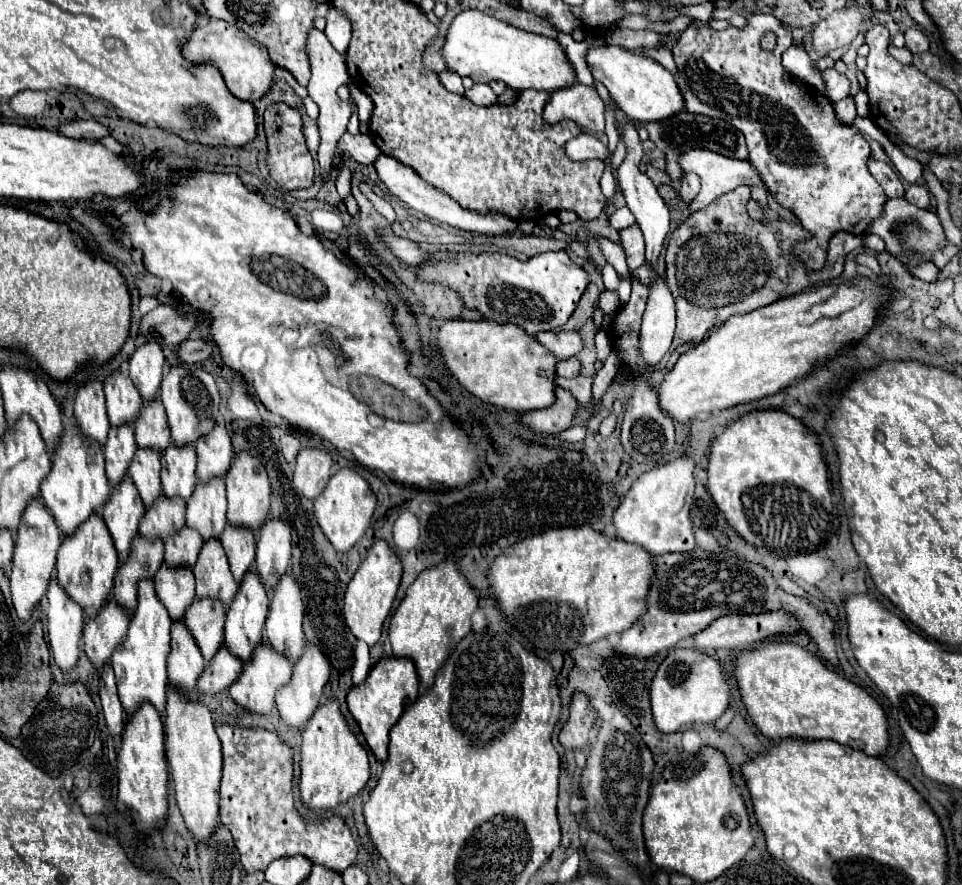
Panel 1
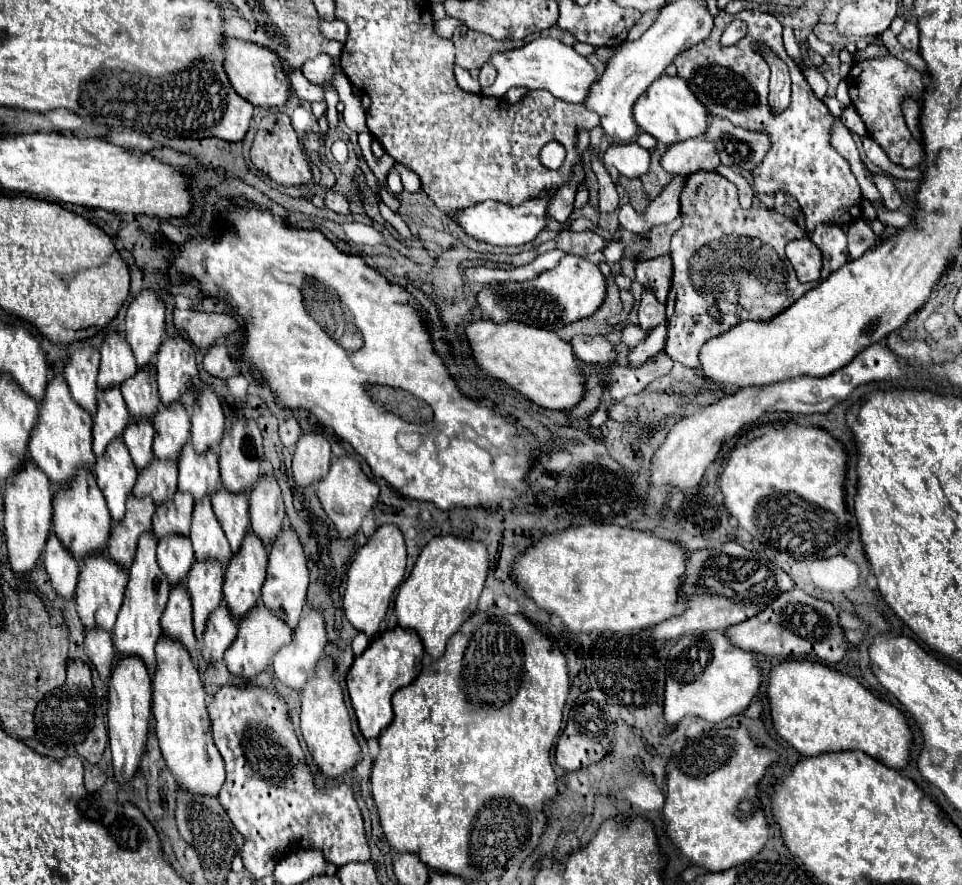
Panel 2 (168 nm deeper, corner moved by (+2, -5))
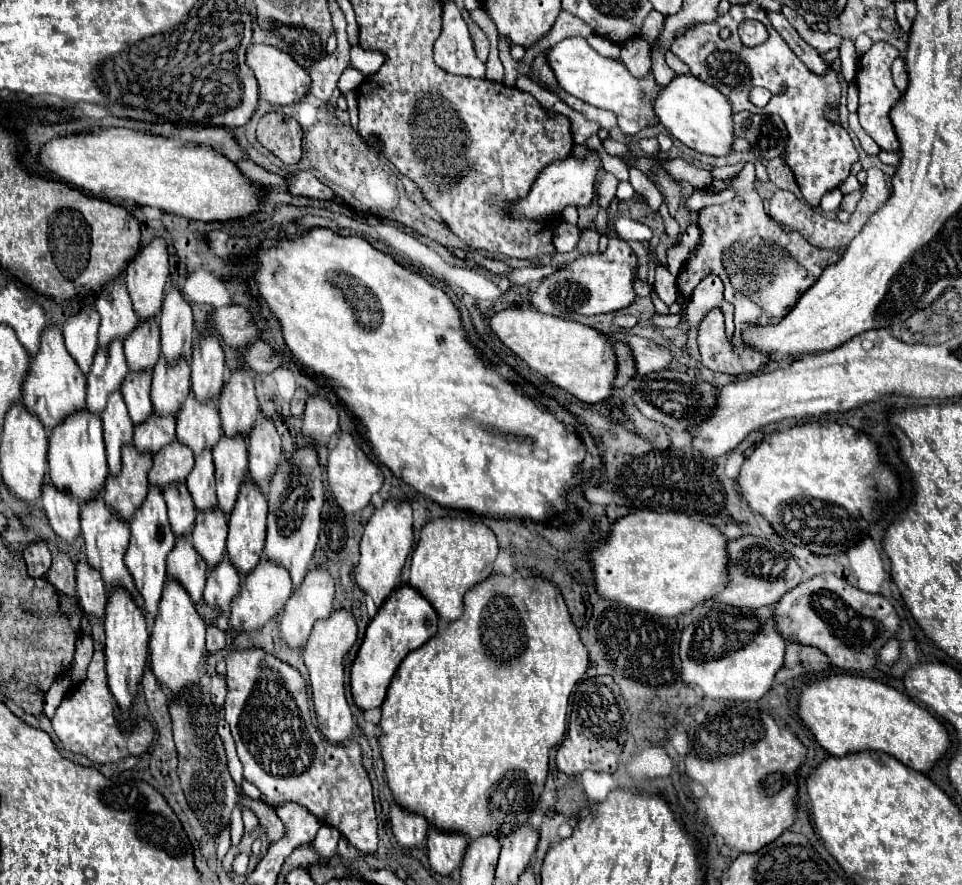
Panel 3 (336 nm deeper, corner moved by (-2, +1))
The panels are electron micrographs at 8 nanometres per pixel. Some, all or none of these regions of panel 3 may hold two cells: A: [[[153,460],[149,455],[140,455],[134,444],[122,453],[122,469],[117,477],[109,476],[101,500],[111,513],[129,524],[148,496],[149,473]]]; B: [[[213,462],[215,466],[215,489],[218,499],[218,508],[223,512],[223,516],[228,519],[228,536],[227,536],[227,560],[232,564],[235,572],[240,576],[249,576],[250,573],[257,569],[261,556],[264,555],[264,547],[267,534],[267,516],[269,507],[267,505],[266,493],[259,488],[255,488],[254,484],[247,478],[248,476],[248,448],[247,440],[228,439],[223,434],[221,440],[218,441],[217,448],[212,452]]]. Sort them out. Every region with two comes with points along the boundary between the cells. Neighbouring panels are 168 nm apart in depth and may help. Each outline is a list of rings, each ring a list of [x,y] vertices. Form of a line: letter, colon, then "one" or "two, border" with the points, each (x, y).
A: one
B: two, border (248, 479), (241, 486), (237, 501), (228, 519)

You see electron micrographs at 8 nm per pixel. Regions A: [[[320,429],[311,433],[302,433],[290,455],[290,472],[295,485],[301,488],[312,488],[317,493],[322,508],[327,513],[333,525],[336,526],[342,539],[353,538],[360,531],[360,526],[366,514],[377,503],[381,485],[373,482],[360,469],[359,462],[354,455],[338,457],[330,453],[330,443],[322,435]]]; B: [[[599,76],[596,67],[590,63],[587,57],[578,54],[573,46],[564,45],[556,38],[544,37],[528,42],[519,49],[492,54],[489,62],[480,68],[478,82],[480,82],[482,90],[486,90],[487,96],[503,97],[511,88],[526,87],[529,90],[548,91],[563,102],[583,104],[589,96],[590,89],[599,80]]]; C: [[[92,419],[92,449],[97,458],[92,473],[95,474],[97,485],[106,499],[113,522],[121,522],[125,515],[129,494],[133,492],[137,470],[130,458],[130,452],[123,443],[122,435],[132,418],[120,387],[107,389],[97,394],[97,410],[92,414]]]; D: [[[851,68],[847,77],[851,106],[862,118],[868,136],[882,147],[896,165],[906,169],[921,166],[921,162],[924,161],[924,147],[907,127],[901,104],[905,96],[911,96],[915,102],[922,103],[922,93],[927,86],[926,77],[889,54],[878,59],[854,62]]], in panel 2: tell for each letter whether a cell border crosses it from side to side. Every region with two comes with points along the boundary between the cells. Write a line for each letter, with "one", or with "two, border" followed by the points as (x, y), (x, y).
A: two, border (334, 454), (330, 459), (325, 475), (314, 485)
B: two, border (488, 63), (496, 70), (496, 76), (493, 82), (485, 89)
C: two, border (121, 438), (116, 437), (97, 458)
D: one

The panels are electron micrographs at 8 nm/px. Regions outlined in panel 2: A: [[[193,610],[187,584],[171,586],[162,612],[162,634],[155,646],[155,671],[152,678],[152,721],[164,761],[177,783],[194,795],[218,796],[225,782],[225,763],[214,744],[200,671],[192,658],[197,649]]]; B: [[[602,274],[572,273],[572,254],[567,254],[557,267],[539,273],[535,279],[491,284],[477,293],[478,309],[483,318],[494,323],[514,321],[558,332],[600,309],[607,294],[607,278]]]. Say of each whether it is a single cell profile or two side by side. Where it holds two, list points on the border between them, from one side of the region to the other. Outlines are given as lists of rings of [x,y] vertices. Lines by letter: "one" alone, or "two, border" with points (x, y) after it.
A: two, border (162, 633), (175, 638), (191, 654)
B: one

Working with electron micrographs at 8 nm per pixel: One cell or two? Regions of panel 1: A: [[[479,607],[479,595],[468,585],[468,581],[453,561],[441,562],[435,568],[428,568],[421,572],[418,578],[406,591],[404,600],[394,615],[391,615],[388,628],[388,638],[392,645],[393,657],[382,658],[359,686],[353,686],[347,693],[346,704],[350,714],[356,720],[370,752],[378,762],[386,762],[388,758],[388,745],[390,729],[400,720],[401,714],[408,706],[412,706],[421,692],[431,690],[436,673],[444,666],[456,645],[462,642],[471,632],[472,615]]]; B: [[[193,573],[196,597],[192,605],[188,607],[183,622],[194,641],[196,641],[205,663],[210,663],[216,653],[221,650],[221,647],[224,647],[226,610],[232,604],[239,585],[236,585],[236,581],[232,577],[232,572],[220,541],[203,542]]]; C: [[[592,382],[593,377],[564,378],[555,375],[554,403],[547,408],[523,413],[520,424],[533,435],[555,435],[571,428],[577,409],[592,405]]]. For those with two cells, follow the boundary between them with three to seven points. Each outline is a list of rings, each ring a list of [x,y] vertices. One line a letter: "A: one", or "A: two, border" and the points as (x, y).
A: two, border (393, 657), (406, 658), (413, 664), (420, 692)
B: two, border (196, 597), (200, 599), (216, 599), (226, 609)
C: two, border (555, 387), (565, 388), (579, 406)

